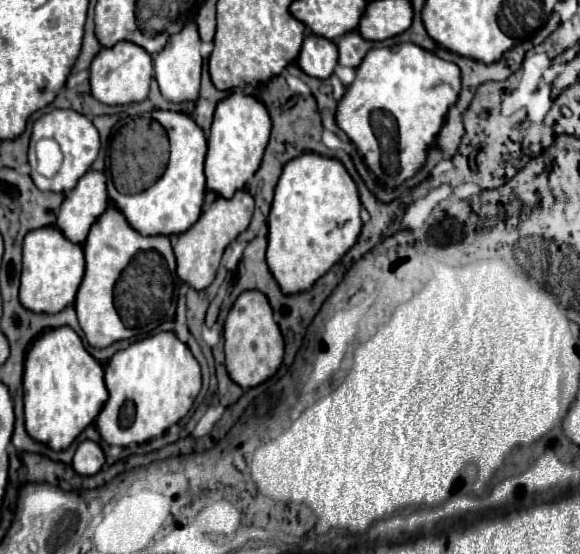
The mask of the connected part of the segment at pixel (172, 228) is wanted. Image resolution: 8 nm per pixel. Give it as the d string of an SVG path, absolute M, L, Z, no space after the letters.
M151 111L151 117L161 123L161 127L167 131L171 153L165 173L157 179L155 185L149 189L135 193L135 195L123 195L119 193L113 183L107 183L107 191L115 207L123 213L127 223L139 231L141 235L179 235L185 233L201 215L201 205L205 197L205 175L203 175L203 161L207 153L207 141L203 131L197 127L197 123L175 111Z

